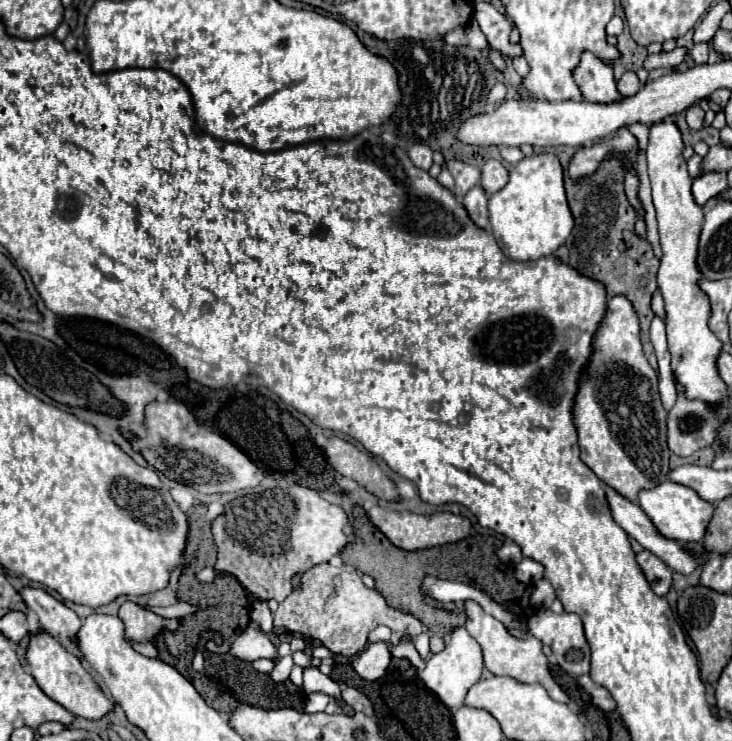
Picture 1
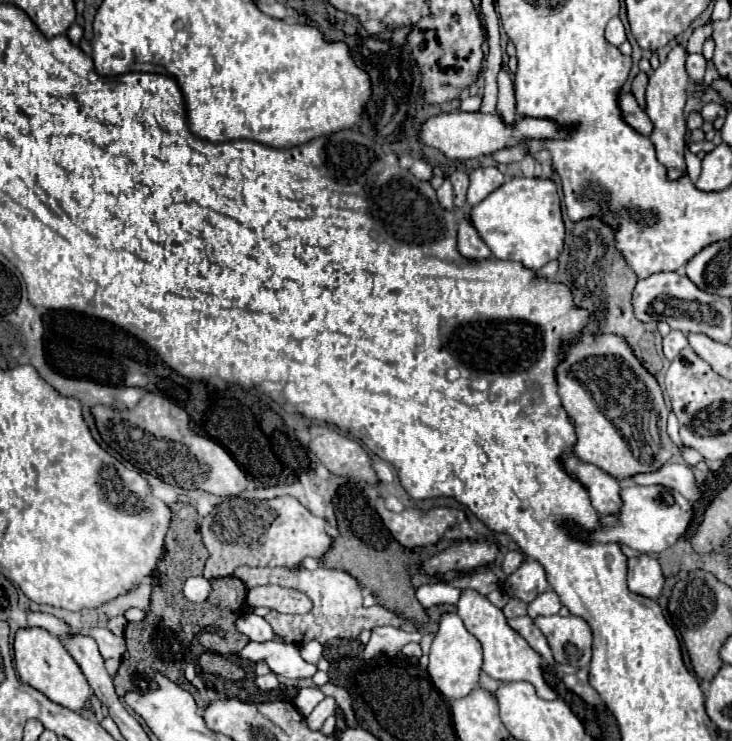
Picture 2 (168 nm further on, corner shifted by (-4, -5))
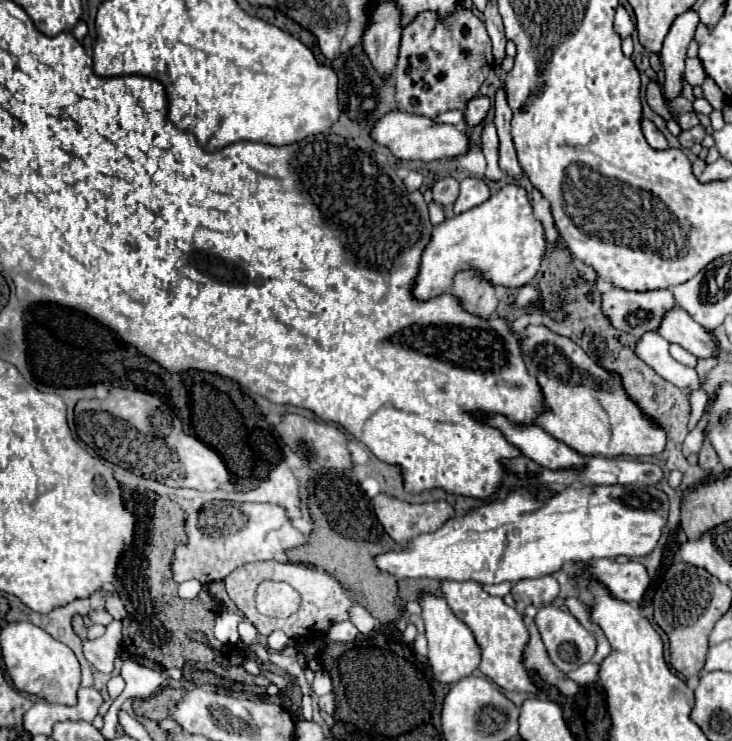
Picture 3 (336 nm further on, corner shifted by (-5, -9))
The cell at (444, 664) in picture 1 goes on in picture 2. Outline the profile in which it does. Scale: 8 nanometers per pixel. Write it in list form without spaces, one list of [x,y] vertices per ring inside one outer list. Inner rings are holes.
[[[457,613],[443,615],[439,623],[439,631],[433,639],[431,653],[429,653],[429,677],[433,685],[447,697],[447,699],[463,699],[467,697],[479,683],[479,673],[483,665],[483,651],[479,641],[465,629],[461,617]]]

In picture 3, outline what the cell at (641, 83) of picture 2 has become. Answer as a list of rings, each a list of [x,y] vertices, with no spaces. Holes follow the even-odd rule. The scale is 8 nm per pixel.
[[[650,83],[648,89],[646,89],[646,99],[648,99],[648,105],[652,107],[652,111],[656,111],[662,119],[672,119],[672,113],[670,113],[670,107],[666,105],[666,99],[662,95],[662,89],[658,83]]]

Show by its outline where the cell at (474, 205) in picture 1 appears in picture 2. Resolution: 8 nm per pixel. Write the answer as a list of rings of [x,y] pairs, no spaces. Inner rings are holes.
[[[461,215],[459,219],[459,237],[457,237],[457,247],[459,253],[469,257],[469,259],[487,259],[491,257],[491,249],[485,245],[477,229],[473,227],[469,215]]]

